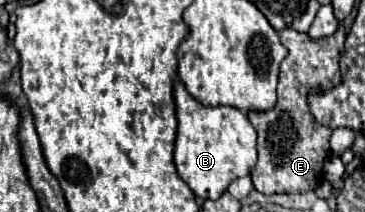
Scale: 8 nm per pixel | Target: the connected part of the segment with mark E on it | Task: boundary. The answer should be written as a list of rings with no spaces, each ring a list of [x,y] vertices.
[[[341,24],[333,36],[325,36],[319,40],[309,38],[309,34],[301,34],[293,28],[285,28],[279,32],[281,44],[289,50],[287,58],[279,68],[279,86],[277,86],[277,104],[271,110],[255,112],[249,110],[249,122],[257,130],[257,150],[259,160],[251,170],[251,178],[255,188],[261,194],[293,194],[315,190],[321,182],[323,162],[329,156],[329,136],[331,130],[315,122],[307,106],[307,92],[315,86],[329,90],[339,84],[339,54],[345,42],[345,26]]]

